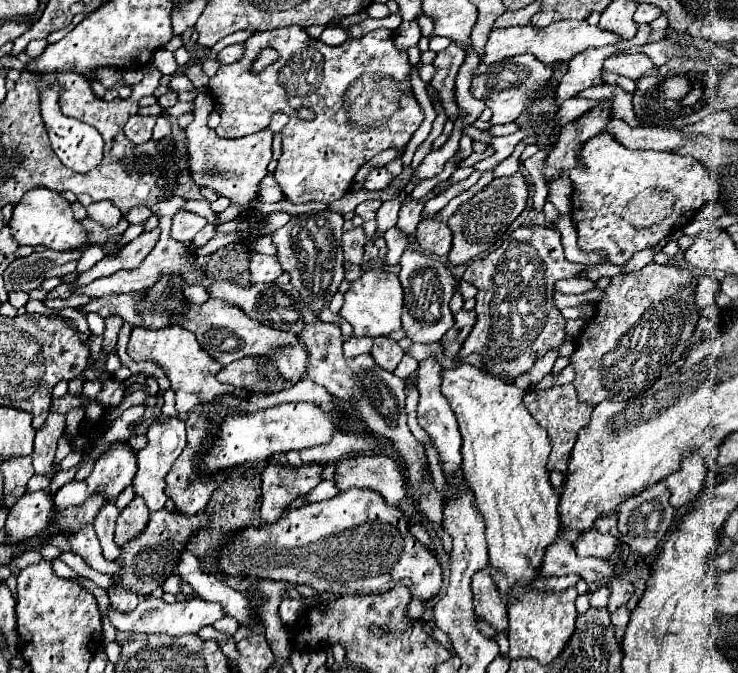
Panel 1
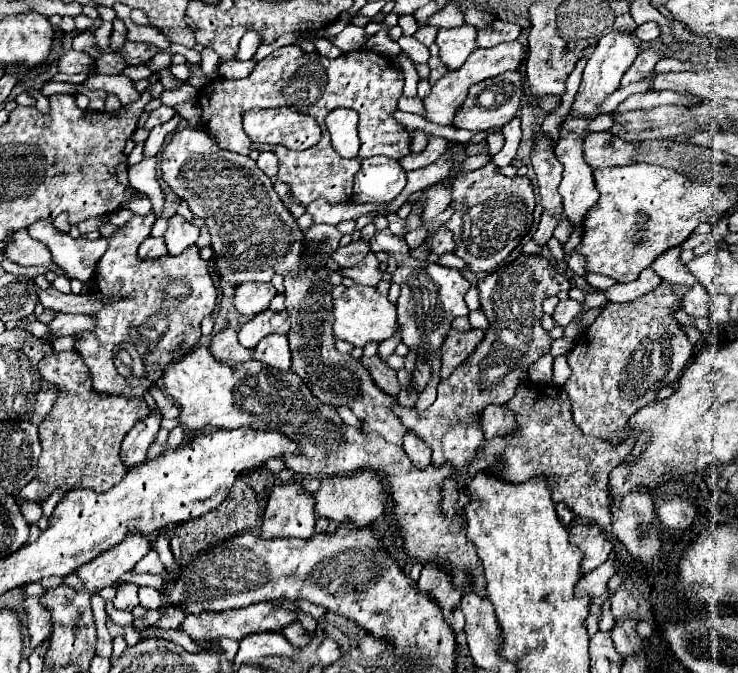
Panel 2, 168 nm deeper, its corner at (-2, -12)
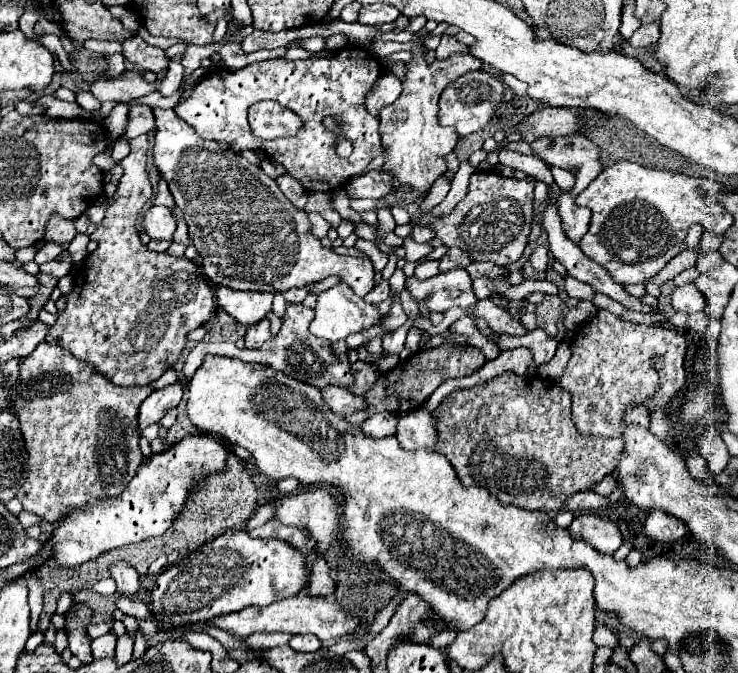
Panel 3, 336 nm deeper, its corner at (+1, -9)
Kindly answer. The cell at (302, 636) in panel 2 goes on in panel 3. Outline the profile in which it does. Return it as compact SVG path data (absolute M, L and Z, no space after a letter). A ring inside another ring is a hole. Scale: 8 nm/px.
M304 633L304 635L292 635L290 647L292 647L294 651L312 653L312 651L318 651L318 649L320 649L320 641L318 641L318 637L314 637L314 635L310 635L310 633Z

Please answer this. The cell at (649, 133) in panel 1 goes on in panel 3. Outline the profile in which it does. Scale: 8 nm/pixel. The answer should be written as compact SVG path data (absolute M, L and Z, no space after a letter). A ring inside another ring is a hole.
M584 135L542 137L532 143L532 149L544 163L568 169L576 177L574 193L586 189L586 185L602 171L600 147Z

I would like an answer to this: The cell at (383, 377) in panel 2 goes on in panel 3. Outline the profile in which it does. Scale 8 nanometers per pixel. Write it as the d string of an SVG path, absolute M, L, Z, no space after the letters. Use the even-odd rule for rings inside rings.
M364 361L352 363L352 369L354 369L354 377L356 377L354 389L352 389L354 395L368 393L374 387L374 381L378 381L378 377L380 377L380 373L374 369L374 365L364 363Z

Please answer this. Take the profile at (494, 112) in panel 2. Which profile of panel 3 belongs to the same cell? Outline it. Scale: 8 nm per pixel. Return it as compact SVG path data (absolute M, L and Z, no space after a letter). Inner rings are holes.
M476 71L468 73L466 77L460 77L452 85L448 85L440 97L440 113L438 113L440 125L454 127L454 131L460 137L482 129L492 121L492 117L500 109L500 103L504 99L504 89L506 89L504 81L488 71Z

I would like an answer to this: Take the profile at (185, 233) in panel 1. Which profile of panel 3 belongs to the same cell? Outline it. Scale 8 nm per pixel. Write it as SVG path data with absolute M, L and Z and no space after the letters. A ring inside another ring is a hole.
M150 207L144 213L142 227L152 239L172 241L174 239L174 231L176 231L176 221L174 221L172 211L168 207Z

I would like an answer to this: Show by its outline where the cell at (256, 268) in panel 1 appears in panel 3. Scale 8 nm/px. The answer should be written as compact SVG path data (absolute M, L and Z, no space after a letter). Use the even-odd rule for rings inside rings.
M228 287L216 289L216 301L238 323L256 325L272 309L272 293L266 291L234 291Z

